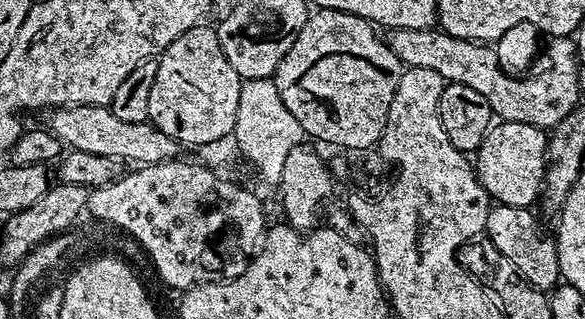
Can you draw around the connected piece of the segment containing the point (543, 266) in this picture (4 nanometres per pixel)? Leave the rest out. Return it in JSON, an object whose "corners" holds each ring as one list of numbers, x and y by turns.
{"corners":[[493,205,486,216,484,234,500,256,509,258,514,268,518,268,518,272,526,276,528,283,548,292,561,281,558,268,558,248,555,237,549,231,548,234,544,231,544,226,536,219,534,211,535,209,526,206]]}

